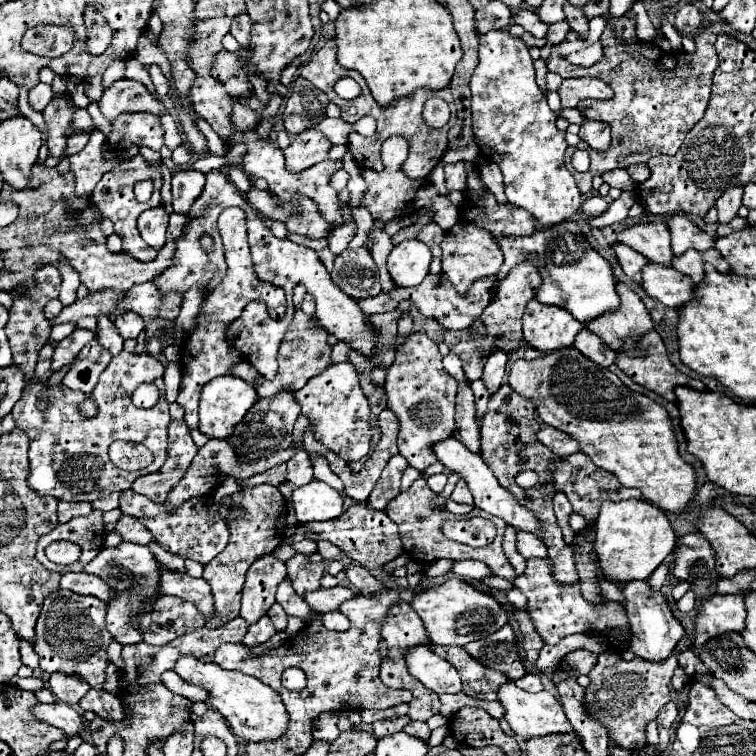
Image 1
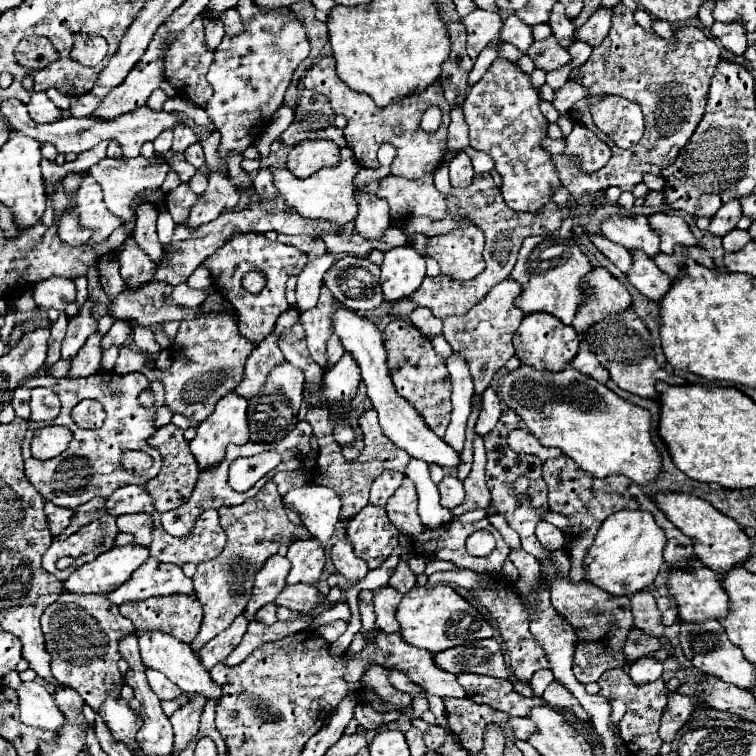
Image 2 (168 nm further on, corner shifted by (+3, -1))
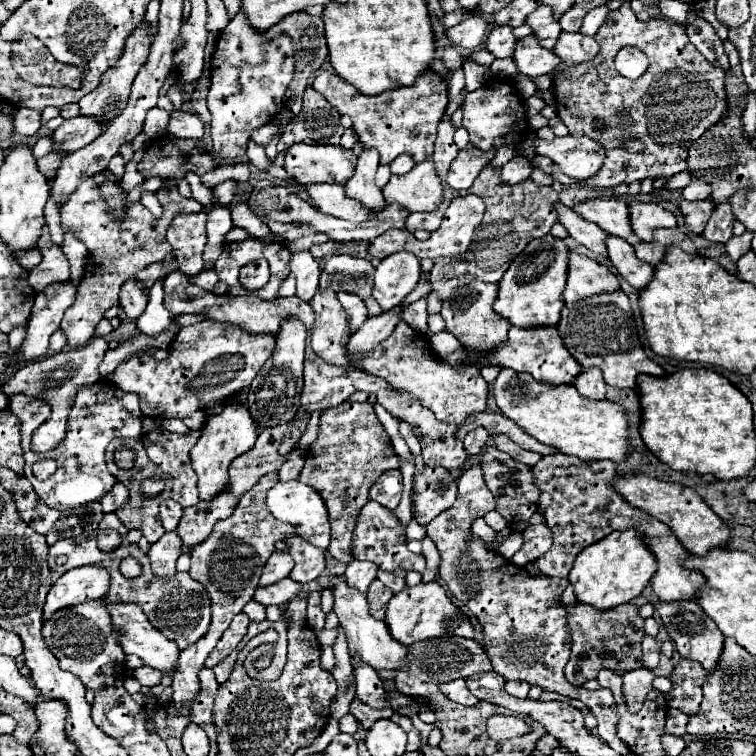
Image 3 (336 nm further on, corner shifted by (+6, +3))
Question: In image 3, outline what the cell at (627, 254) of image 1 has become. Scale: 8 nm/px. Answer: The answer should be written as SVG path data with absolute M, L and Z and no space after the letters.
M561 201L555 203L555 209L559 215L559 223L567 229L569 237L573 237L579 245L585 245L593 253L605 255L605 237L607 237L605 231L573 213L573 209L565 207Z

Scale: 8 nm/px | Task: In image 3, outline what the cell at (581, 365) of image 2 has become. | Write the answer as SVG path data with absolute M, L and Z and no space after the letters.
M599 369L583 371L581 377L577 377L575 387L577 387L577 391L579 391L583 397L593 399L593 401L601 401L601 399L605 399L605 395L607 395L607 391L605 391L607 385L605 385Z

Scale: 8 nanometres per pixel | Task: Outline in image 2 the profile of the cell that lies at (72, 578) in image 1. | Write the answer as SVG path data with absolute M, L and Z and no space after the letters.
M150 557L144 565L140 565L140 569L132 573L128 583L120 585L110 593L104 593L104 597L114 605L122 605L126 601L144 601L154 595L174 595L174 593L194 597L196 593L192 579L186 577L180 567L164 565L158 563L154 557Z

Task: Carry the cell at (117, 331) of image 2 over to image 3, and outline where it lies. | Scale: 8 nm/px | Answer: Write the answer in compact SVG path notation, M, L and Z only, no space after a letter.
M97 337L95 341L91 341L91 343L83 345L83 347L75 347L75 349L61 351L61 353L55 353L51 357L27 363L21 369L11 373L11 377L3 385L3 393L7 397L23 393L23 395L27 395L31 399L45 401L51 407L51 417L65 419L69 415L69 409L73 407L73 399L75 399L77 391L83 389L83 387L89 387L89 385L93 385L93 383L97 383L101 379L97 367L103 361L107 349L109 349L107 341L103 337Z

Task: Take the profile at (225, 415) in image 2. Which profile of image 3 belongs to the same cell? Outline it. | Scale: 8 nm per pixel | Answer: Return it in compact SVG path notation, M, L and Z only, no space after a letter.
M225 405L225 409L219 415L211 417L205 423L201 433L203 433L201 439L193 447L191 461L193 461L193 469L195 469L197 477L199 477L199 483L197 483L199 501L213 501L221 491L225 491L229 487L227 469L229 469L231 461L253 449L255 439L257 439L257 431L255 431L251 415L249 415L249 411L245 407Z

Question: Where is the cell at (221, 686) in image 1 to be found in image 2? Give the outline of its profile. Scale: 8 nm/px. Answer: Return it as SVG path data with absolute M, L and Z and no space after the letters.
M140 633L140 655L142 655L142 663L150 669L162 671L166 677L170 677L184 693L198 693L204 695L206 699L214 699L220 701L222 699L222 685L218 685L210 673L206 671L206 667L200 663L200 659L196 657L196 653L190 649L190 645L176 641L176 637L166 635L166 633Z

